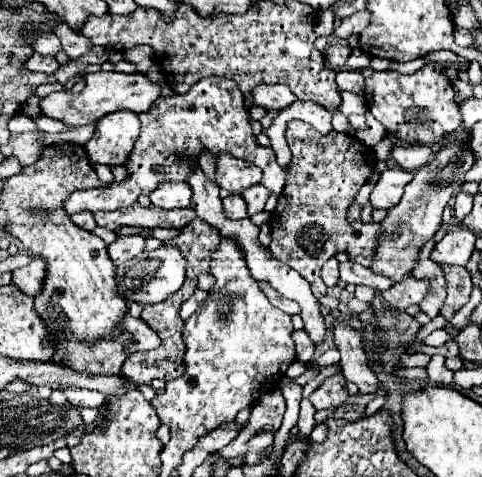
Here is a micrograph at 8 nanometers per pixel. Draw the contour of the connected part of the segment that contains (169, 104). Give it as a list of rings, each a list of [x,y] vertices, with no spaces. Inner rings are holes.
[[[204,78],[202,82],[194,84],[188,94],[176,94],[172,98],[156,98],[148,112],[140,114],[142,130],[130,154],[130,162],[126,168],[130,178],[126,182],[114,182],[102,190],[80,190],[66,198],[64,212],[74,216],[78,212],[98,212],[98,210],[118,210],[122,206],[130,206],[136,202],[140,194],[150,194],[158,182],[184,182],[186,174],[190,172],[190,162],[178,162],[172,152],[182,152],[186,160],[198,158],[202,150],[218,154],[232,154],[234,158],[248,160],[262,170],[262,184],[276,196],[284,190],[286,174],[278,166],[274,150],[262,148],[256,144],[256,136],[250,128],[248,110],[242,106],[242,92],[238,90],[236,82],[230,78]]]

